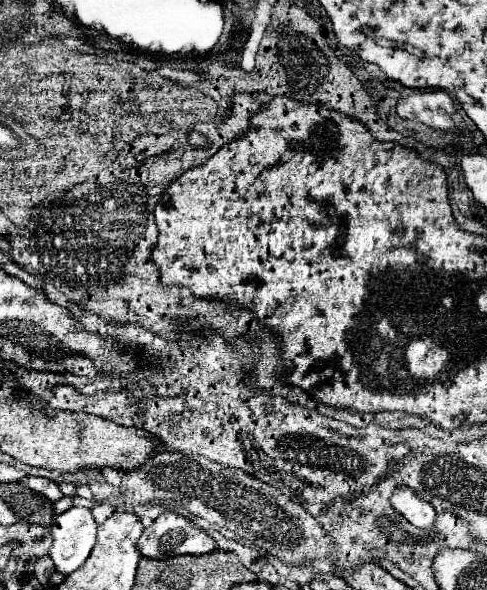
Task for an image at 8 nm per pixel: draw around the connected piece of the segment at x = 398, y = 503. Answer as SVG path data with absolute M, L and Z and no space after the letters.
M397 486L389 498L395 512L399 512L405 520L415 524L421 530L431 530L435 522L435 510L429 502L421 500L411 488Z

